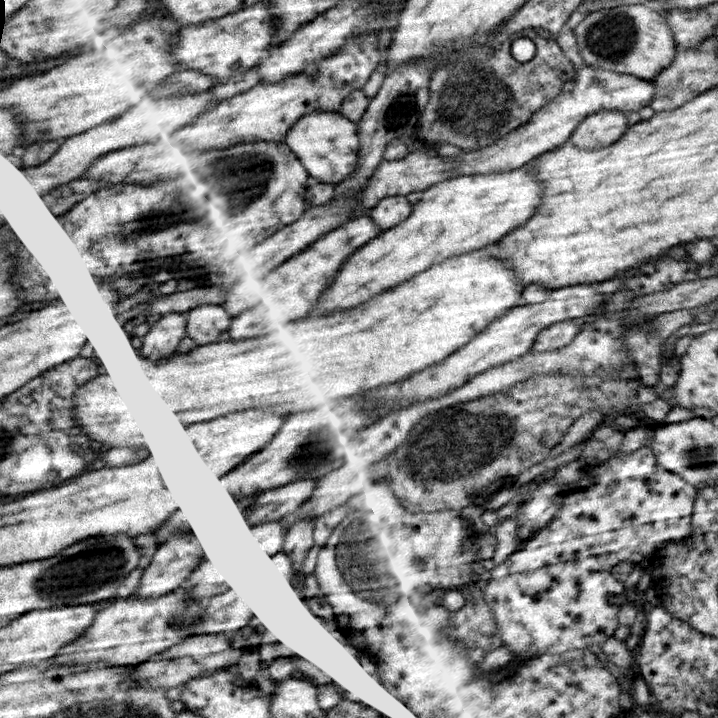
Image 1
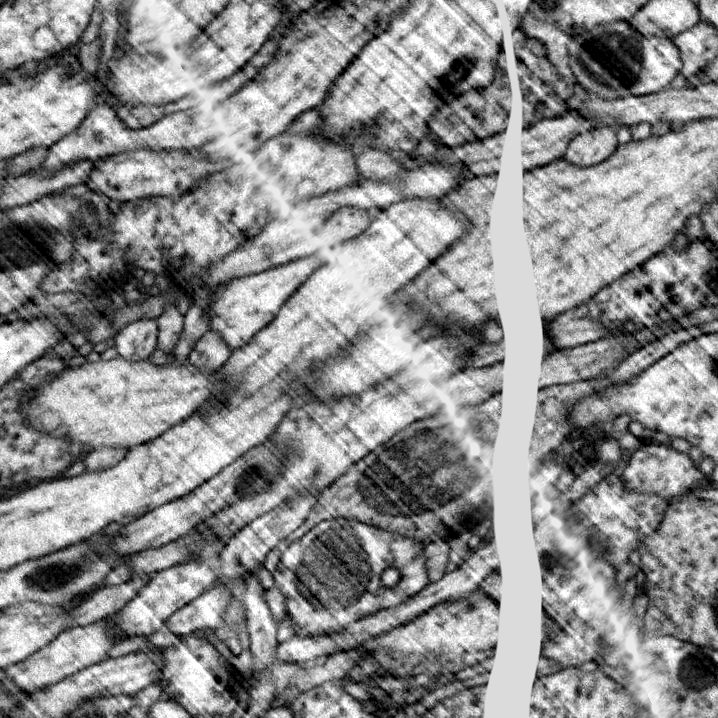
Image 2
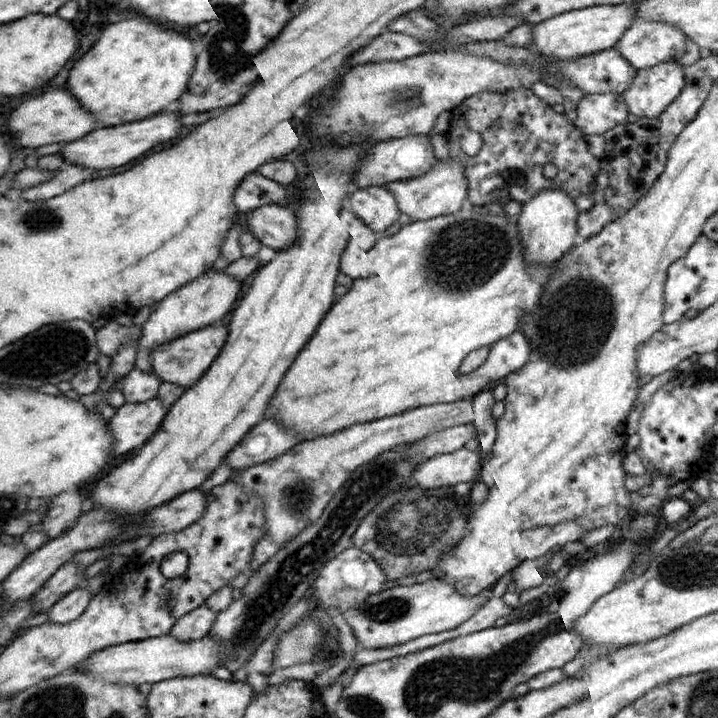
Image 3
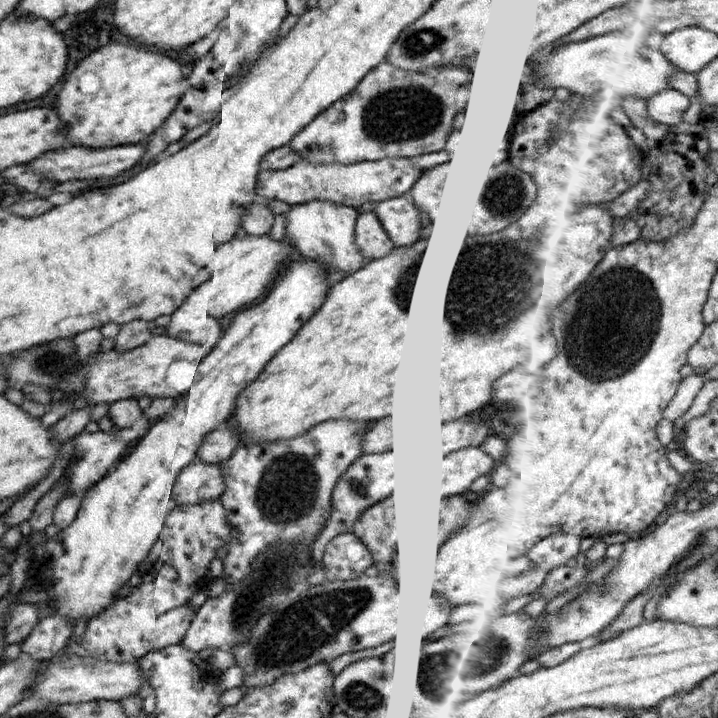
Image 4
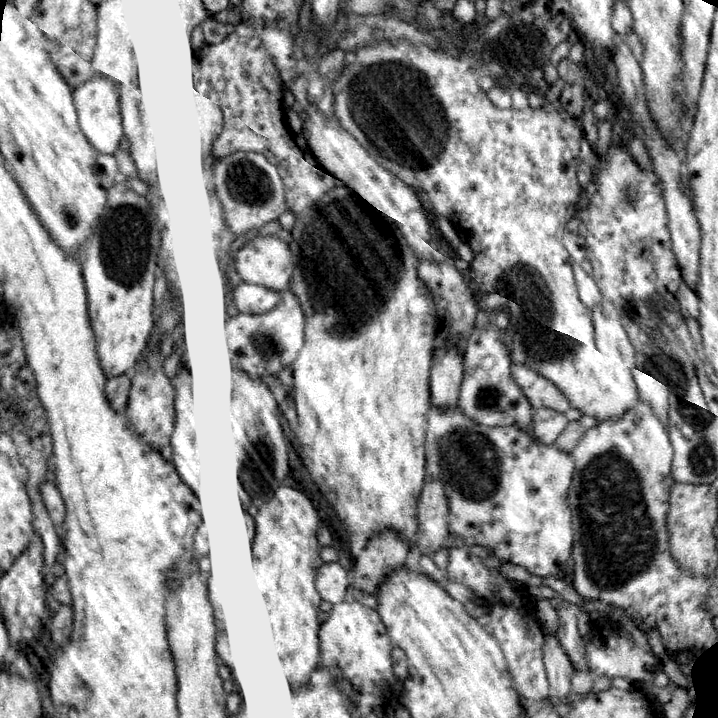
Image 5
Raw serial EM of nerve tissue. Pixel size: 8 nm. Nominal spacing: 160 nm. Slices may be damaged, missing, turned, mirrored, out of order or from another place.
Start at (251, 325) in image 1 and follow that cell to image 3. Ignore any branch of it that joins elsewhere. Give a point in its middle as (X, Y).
(133, 424)

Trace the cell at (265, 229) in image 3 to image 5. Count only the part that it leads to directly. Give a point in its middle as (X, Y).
(259, 344)

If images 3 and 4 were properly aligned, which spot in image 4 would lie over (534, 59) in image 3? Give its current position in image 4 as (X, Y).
(588, 78)

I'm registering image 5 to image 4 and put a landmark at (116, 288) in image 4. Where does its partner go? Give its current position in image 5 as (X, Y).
(160, 554)

